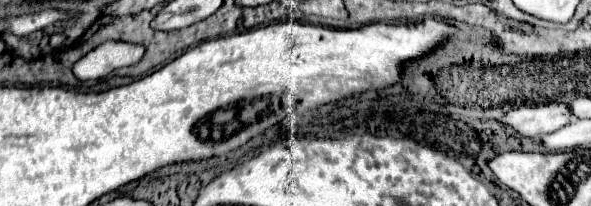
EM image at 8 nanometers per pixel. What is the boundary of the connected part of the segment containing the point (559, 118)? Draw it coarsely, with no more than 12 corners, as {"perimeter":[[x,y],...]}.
{"perimeter":[[566,104],[510,110],[498,122],[540,138],[568,124]]}

